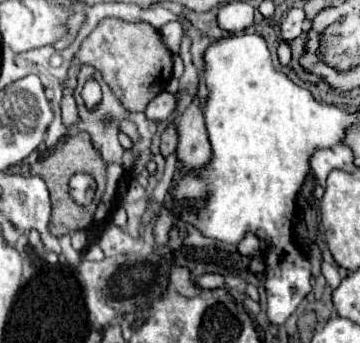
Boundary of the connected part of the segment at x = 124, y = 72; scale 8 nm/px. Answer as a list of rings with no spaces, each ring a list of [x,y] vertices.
[[[117,18],[103,20],[81,44],[77,56],[73,58],[73,66],[69,70],[69,80],[65,82],[65,94],[63,94],[63,122],[67,126],[77,122],[77,110],[75,110],[75,100],[71,96],[71,88],[77,82],[77,72],[81,64],[95,66],[101,74],[103,80],[111,86],[115,96],[121,100],[123,106],[127,106],[129,112],[143,112],[145,106],[159,94],[163,88],[169,84],[171,78],[171,68],[173,60],[165,44],[161,42],[159,32],[143,22],[123,22]]]

